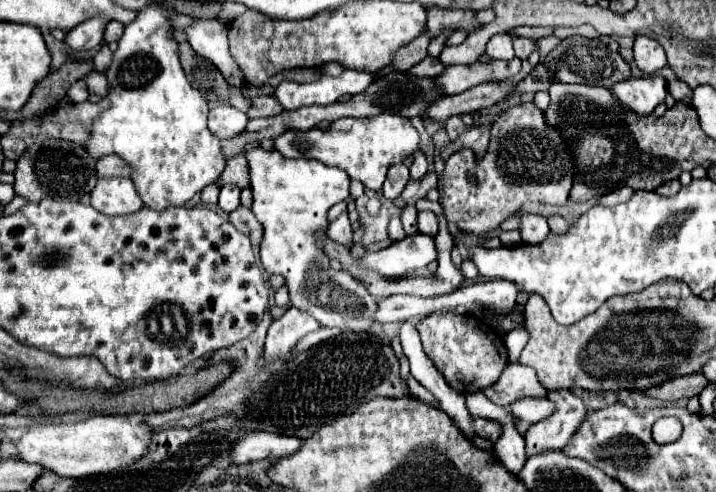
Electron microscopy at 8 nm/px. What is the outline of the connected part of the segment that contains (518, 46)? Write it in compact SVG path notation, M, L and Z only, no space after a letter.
M508 31L508 35L512 35L512 41L514 41L514 51L516 51L516 57L526 61L528 55L536 49L536 41L532 39L524 39L524 37L516 37L512 31Z

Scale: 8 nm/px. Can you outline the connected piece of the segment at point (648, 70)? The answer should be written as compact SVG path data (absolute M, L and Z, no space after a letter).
M636 37L634 61L636 61L638 69L646 75L652 75L652 73L660 71L668 63L662 45L652 37Z

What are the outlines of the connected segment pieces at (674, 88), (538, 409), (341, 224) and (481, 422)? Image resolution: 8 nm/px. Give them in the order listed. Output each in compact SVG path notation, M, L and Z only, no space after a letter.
M680 79L670 81L670 83L668 83L668 91L670 91L670 95L672 95L676 101L686 103L686 105L692 103L692 89L690 89L684 81L680 81Z
M546 397L544 399L520 399L512 403L512 415L520 421L526 423L538 423L554 413L554 403L550 403Z
M342 213L336 221L330 223L328 237L334 239L336 243L342 243L348 249L354 245L354 241L352 241L352 227L350 227L350 221L348 221L348 213Z
M474 417L472 419L472 427L476 431L476 435L496 443L496 439L500 437L502 433L502 425L498 421L492 421L492 419L482 419L482 417Z

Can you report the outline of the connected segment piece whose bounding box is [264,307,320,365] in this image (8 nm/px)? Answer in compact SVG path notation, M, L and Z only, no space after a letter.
M290 307L280 319L272 321L268 335L266 335L266 365L272 363L272 359L286 355L294 349L294 345L310 331L316 331L320 323L306 311L300 311L296 307Z

